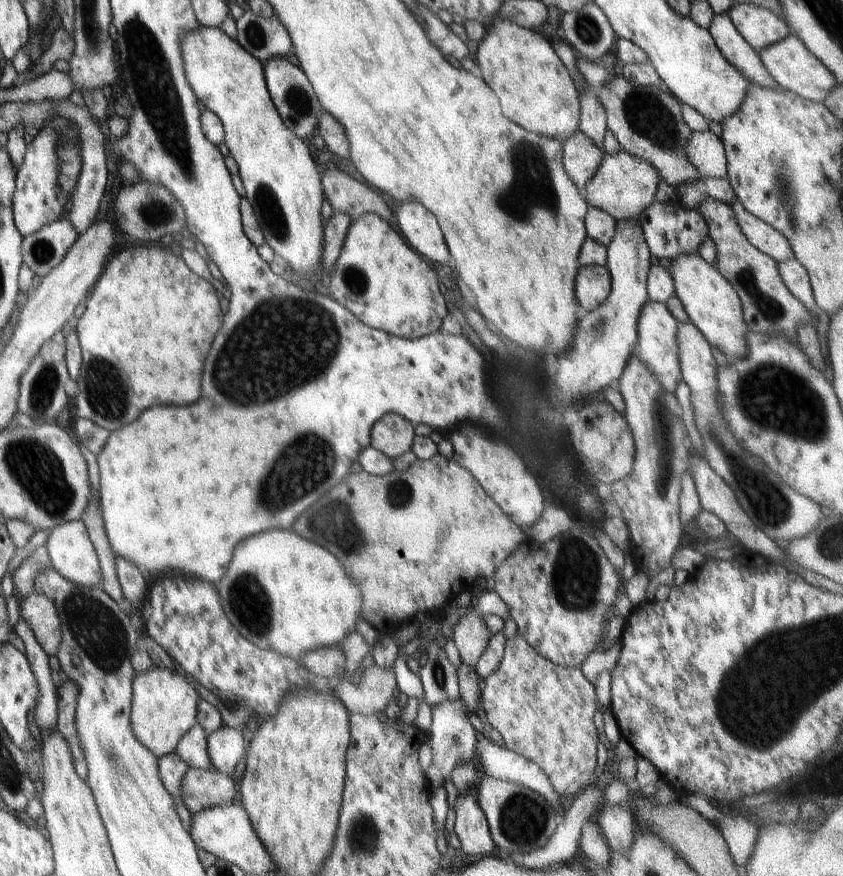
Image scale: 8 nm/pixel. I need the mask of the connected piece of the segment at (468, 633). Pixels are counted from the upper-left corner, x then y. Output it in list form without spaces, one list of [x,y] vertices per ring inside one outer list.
[[[472,609],[459,618],[453,627],[452,638],[459,650],[463,663],[474,667],[482,653],[486,650],[488,639],[492,636],[485,620]]]

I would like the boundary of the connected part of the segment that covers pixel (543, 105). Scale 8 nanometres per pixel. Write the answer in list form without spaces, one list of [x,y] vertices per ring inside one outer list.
[[[495,18],[486,29],[486,36],[483,36],[476,46],[477,65],[481,70],[479,77],[498,97],[504,116],[527,131],[547,136],[547,138],[554,138],[560,142],[563,142],[573,132],[578,131],[579,92],[568,70],[552,48],[552,42],[533,29],[521,27],[510,19]]]

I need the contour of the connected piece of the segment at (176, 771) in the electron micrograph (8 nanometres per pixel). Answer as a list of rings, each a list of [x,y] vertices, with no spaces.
[[[174,752],[158,759],[159,775],[163,780],[166,790],[173,796],[180,820],[185,824],[185,829],[191,829],[192,813],[186,808],[181,797],[180,783],[188,765]]]

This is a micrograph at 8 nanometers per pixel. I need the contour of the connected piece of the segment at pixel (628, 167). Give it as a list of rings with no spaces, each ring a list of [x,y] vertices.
[[[621,150],[614,155],[604,154],[594,176],[586,183],[585,201],[597,209],[602,209],[616,222],[622,219],[638,218],[655,202],[655,194],[661,178],[655,168]]]

